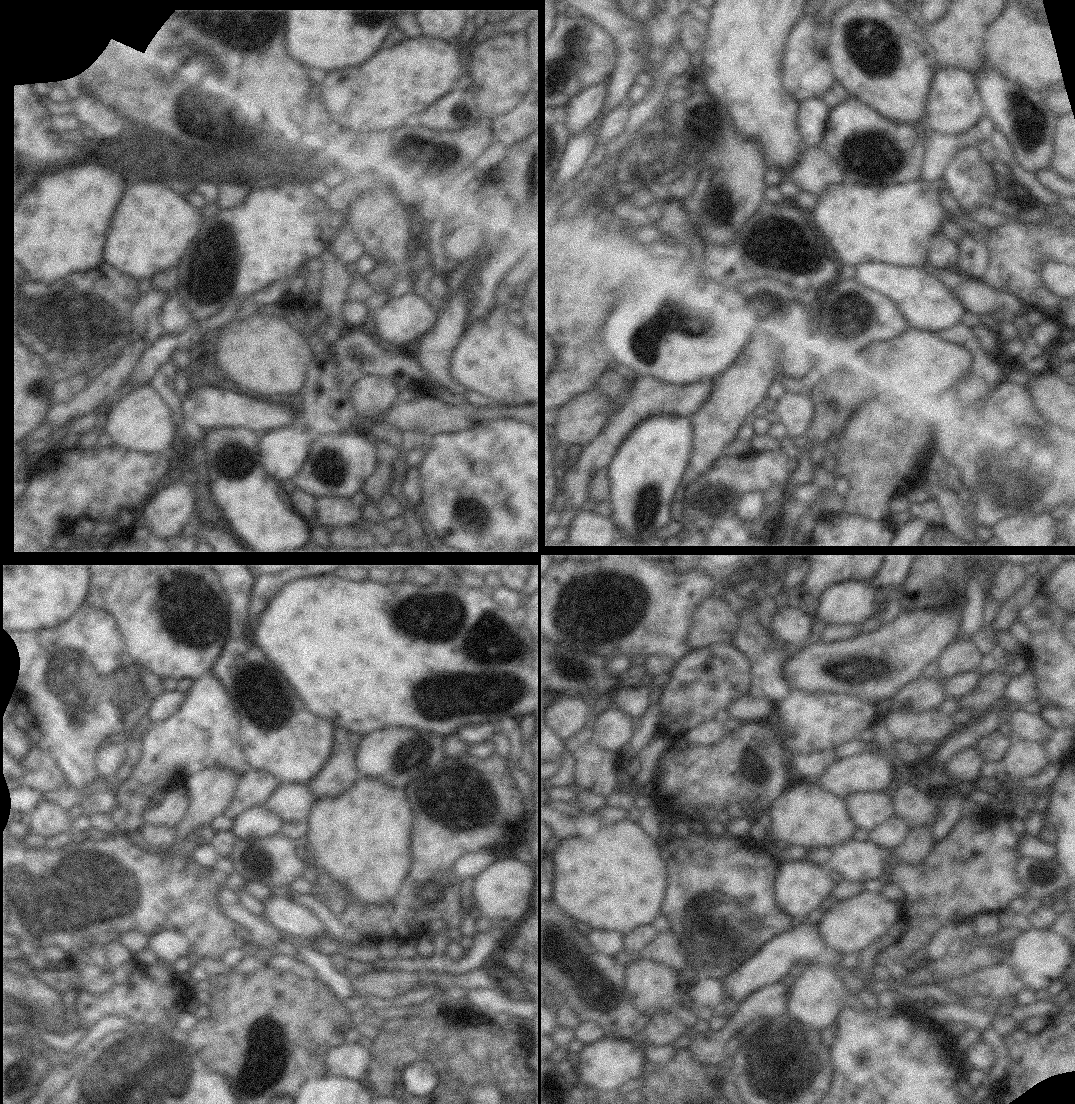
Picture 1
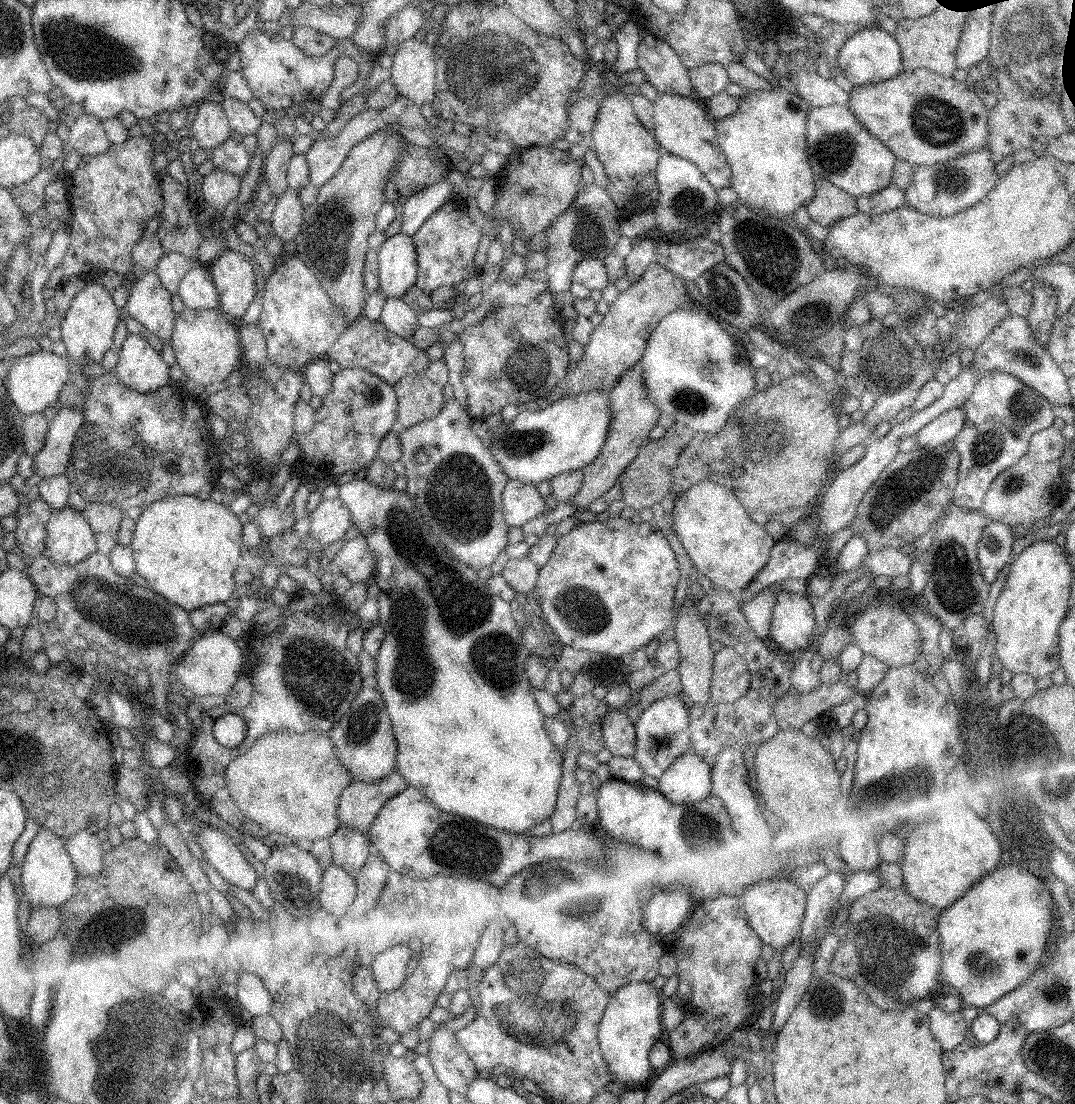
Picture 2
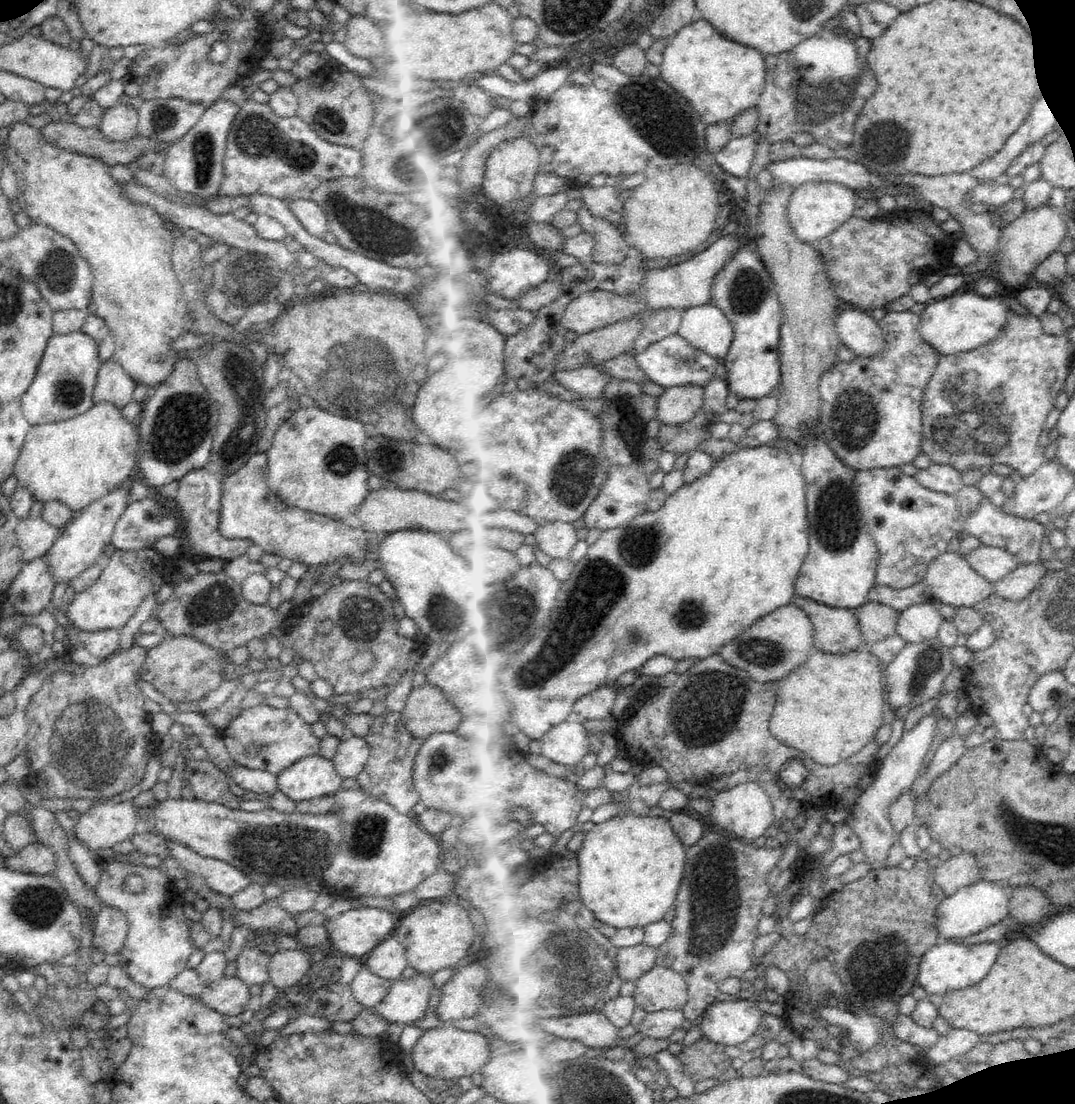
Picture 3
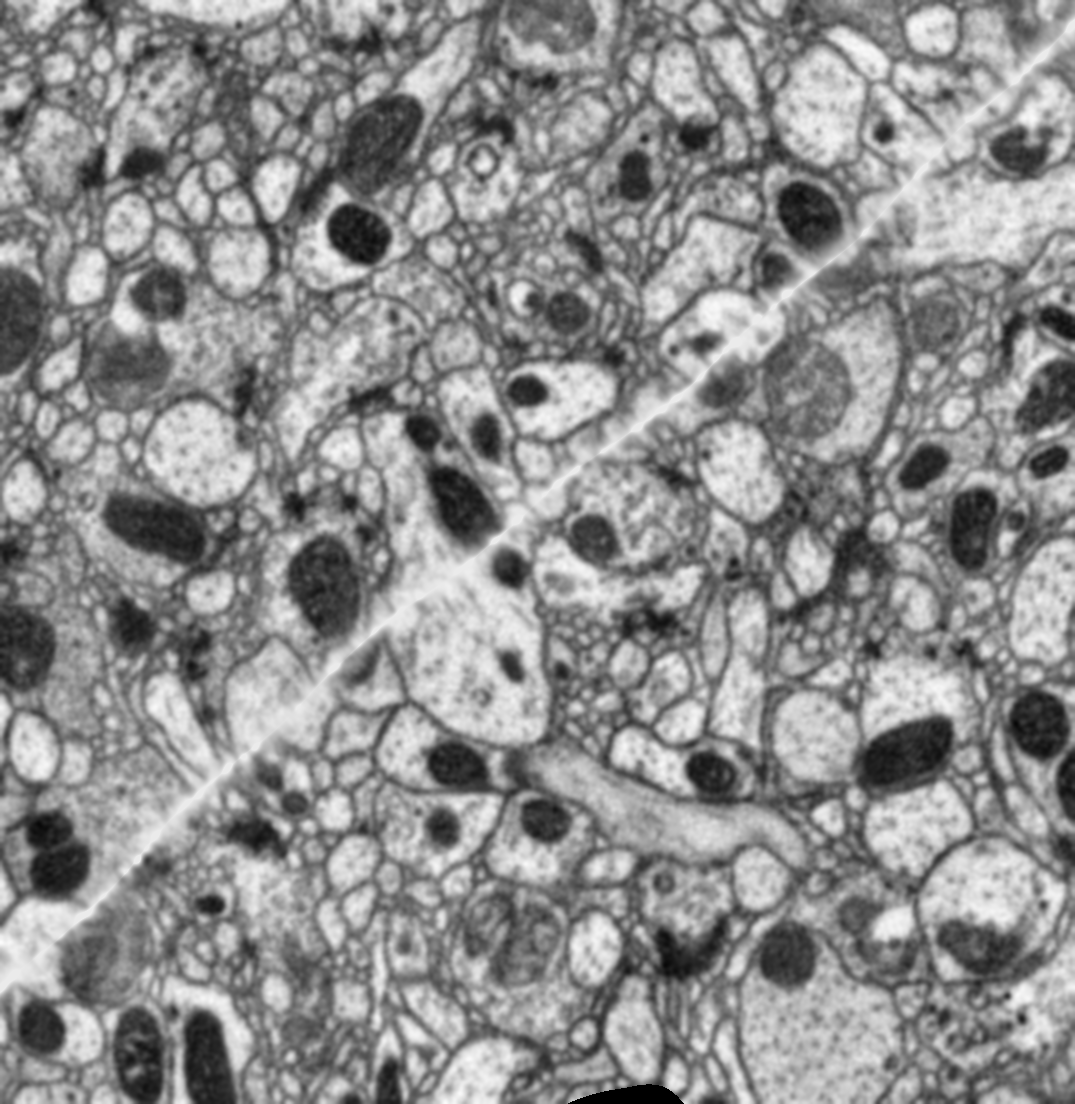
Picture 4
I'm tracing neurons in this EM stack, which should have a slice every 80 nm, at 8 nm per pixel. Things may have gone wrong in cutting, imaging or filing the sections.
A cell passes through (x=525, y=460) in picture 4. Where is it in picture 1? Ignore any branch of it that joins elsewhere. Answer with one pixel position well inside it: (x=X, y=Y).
(x=589, y=532)

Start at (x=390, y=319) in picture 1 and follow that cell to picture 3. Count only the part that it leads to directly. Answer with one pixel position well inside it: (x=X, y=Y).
(x=513, y=273)

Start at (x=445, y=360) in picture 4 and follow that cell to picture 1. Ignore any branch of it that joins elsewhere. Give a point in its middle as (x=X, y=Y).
(x=714, y=621)

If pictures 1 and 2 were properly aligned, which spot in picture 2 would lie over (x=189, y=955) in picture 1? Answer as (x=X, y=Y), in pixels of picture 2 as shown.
(x=242, y=973)

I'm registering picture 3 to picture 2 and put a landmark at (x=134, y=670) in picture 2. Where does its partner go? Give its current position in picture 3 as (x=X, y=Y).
(x=763, y=882)

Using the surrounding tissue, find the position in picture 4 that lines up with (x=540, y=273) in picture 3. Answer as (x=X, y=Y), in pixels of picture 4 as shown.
(x=804, y=590)

